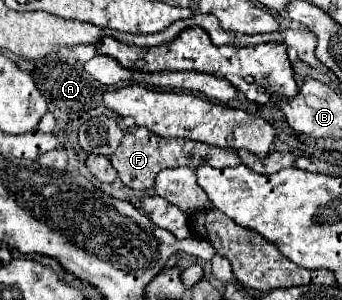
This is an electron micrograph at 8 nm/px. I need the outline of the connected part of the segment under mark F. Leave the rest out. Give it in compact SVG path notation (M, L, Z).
M125 134L119 148L115 150L115 154L109 156L109 160L111 160L113 168L119 172L121 182L133 190L153 188L153 180L155 180L157 172L161 172L165 168L177 168L177 166L197 168L201 164L215 168L226 168L235 167L241 163L237 151L232 148L211 146L183 138L161 138L157 134L149 134L143 140L137 140L135 134Z

